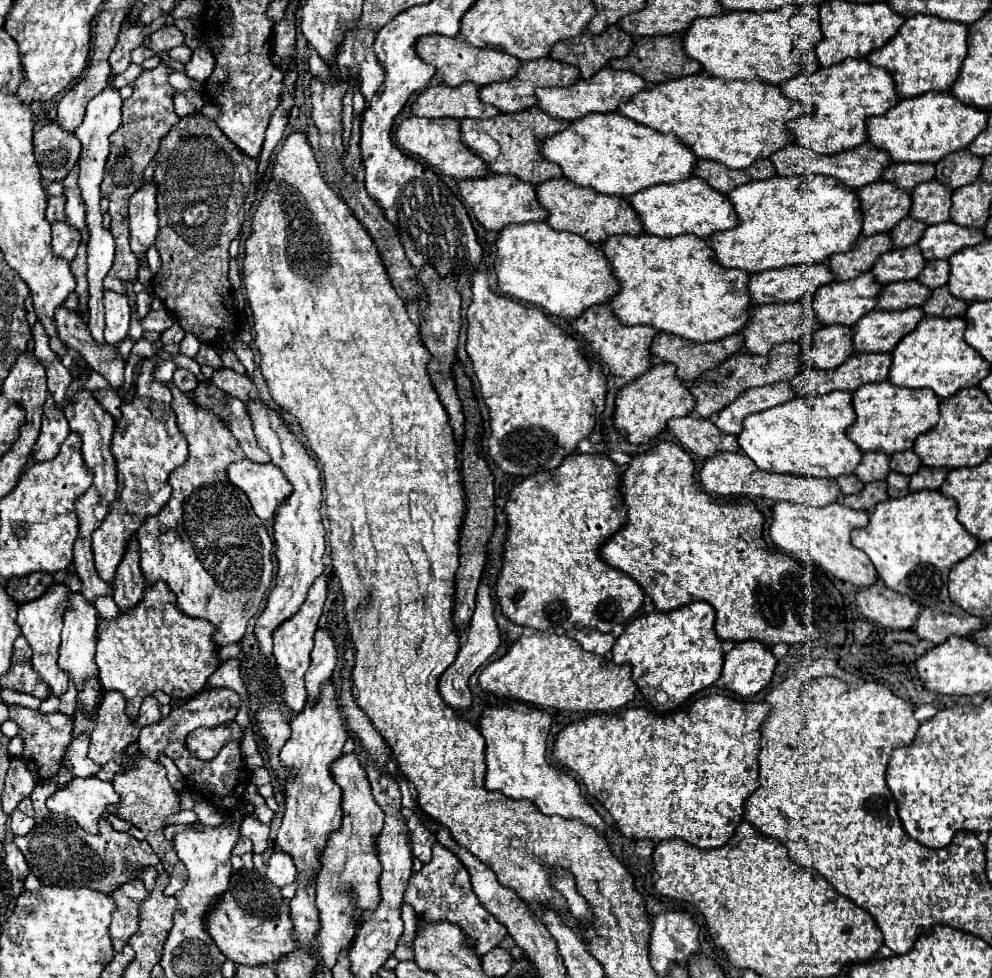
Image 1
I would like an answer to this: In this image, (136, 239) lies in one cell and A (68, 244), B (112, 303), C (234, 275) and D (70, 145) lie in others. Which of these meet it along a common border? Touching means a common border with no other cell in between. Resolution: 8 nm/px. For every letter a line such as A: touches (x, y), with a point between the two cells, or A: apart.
A: apart
B: apart
C: apart
D: apart

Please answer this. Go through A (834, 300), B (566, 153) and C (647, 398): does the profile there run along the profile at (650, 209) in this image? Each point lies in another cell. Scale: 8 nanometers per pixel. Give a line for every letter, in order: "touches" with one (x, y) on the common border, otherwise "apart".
A: apart
B: touches (658, 184)
C: apart

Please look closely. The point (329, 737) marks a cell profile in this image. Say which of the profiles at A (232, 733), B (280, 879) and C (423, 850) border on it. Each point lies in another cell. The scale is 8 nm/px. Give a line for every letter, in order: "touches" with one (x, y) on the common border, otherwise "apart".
A: apart
B: touches (292, 860)
C: apart

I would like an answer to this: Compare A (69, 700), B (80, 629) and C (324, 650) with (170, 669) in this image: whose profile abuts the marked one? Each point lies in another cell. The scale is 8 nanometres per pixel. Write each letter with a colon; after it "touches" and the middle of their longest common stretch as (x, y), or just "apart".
A: apart
B: touches (94, 652)
C: apart

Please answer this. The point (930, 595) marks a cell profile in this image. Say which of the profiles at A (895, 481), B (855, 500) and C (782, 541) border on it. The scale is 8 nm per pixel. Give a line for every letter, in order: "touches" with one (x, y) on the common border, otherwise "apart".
A: touches (900, 497)
B: touches (878, 503)
C: touches (861, 549)

